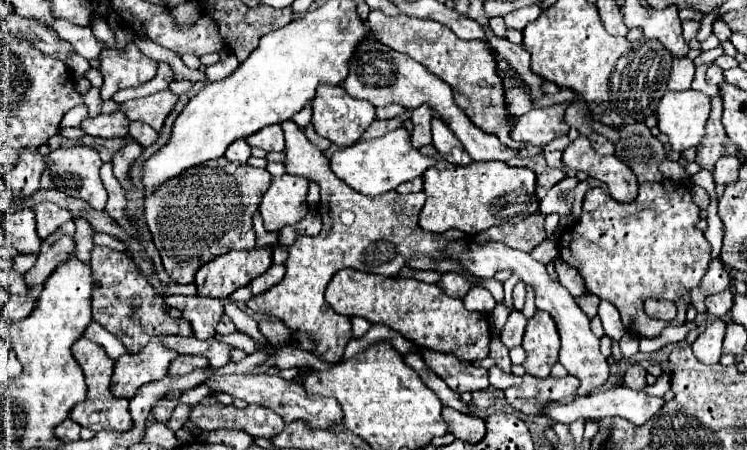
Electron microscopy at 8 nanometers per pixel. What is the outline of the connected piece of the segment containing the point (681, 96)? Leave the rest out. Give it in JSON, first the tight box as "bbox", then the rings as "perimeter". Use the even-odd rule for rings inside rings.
{"bbox":[658,89,710,153],"perimeter":[[[688,89],[688,91],[666,91],[666,95],[662,97],[660,105],[658,105],[658,129],[668,135],[670,139],[670,147],[678,153],[696,147],[700,143],[700,139],[704,137],[704,125],[708,121],[710,115],[710,97]]]}

